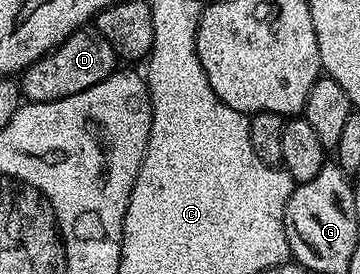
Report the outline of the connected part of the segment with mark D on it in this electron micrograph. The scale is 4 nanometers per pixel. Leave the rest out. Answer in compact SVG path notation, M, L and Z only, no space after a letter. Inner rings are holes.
M85 27L74 31L45 57L39 57L29 69L24 70L18 84L25 102L50 103L78 95L78 91L86 91L86 87L94 87L94 83L102 83L102 79L117 72L117 69L118 58L114 47L102 39L95 27Z

